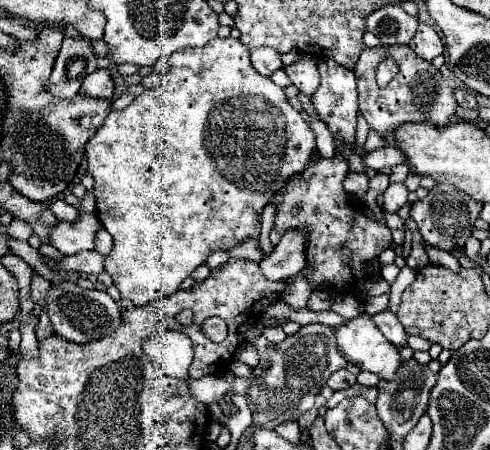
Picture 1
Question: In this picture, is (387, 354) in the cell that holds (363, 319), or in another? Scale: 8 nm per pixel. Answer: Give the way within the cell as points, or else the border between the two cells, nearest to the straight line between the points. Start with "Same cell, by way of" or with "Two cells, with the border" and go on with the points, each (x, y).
Same cell, by way of (377, 350)

